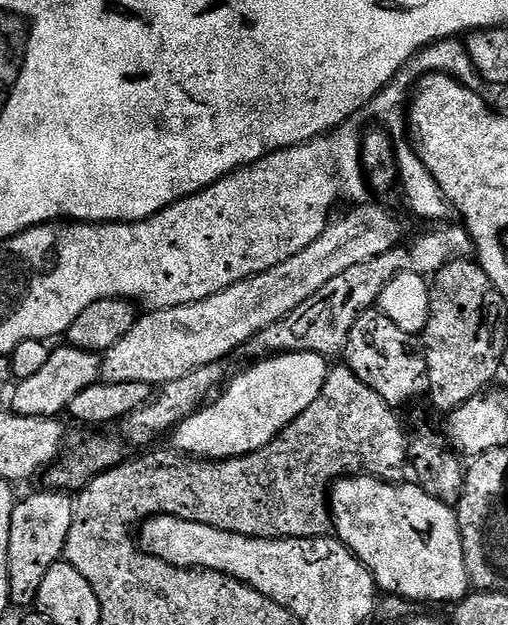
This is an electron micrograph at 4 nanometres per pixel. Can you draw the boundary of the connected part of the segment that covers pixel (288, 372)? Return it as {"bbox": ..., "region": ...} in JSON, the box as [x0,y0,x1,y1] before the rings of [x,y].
{"bbox":[173,353,329,461],"region":[[[277,353],[248,365],[251,366],[244,373],[236,377],[234,374],[222,386],[221,392],[210,404],[175,426],[173,445],[178,452],[200,459],[224,461],[227,457],[240,457],[265,447],[286,425],[293,423],[293,419],[297,419],[297,415],[301,415],[301,411],[305,411],[305,407],[309,407],[317,395],[321,395],[321,387],[325,387],[329,372],[328,358],[316,353]]]}

